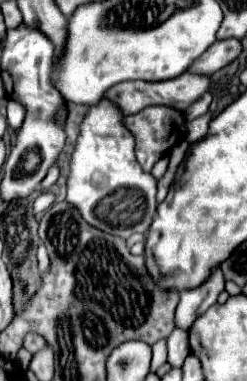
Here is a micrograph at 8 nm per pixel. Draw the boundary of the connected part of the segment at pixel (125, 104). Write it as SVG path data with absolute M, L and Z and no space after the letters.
M180 74L174 80L166 80L166 82L120 82L118 86L112 86L106 92L106 100L114 100L114 104L118 106L118 110L124 112L124 116L140 112L146 106L154 106L154 104L162 104L162 106L172 106L176 110L186 110L194 100L198 100L204 92L210 90L210 78L208 76L196 76L196 74Z

